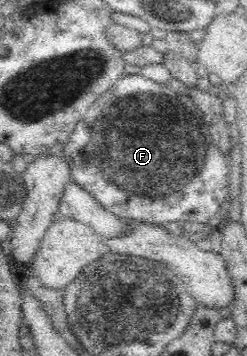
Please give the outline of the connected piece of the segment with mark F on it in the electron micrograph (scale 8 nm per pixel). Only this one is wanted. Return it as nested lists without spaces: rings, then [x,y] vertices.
[[[124,74],[119,81],[110,87],[103,97],[99,96],[92,106],[84,113],[79,128],[70,135],[69,141],[62,149],[63,157],[67,160],[70,167],[72,179],[85,191],[88,191],[105,209],[114,213],[118,217],[131,221],[147,222],[153,225],[163,226],[165,223],[173,223],[181,220],[196,221],[206,224],[209,219],[219,213],[219,209],[229,198],[229,177],[230,165],[229,158],[225,157],[217,144],[211,137],[209,128],[203,119],[199,108],[189,96],[183,96],[178,91],[171,90],[167,83],[160,84],[151,79],[147,79],[141,74]]]

